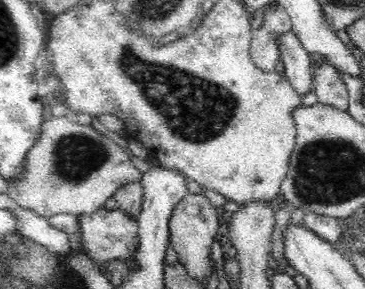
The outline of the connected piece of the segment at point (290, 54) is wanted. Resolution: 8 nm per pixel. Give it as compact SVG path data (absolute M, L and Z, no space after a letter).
M293 31L278 38L278 49L284 62L284 74L291 81L292 88L305 98L314 88L308 50Z

